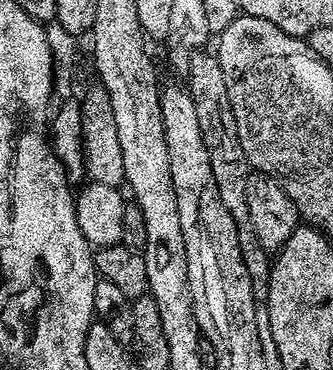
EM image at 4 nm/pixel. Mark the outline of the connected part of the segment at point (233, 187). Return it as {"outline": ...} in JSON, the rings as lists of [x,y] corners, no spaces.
{"outline":[[[198,51],[190,56],[187,62],[187,70],[189,69],[187,88],[193,96],[195,115],[199,118],[199,131],[203,131],[203,143],[209,148],[211,172],[215,175],[215,187],[219,187],[219,199],[223,199],[223,207],[227,207],[227,211],[231,211],[231,219],[235,219],[239,251],[243,255],[247,275],[251,279],[253,297],[258,303],[263,303],[267,299],[271,257],[270,254],[265,253],[255,237],[251,213],[248,210],[247,181],[251,174],[251,166],[243,151],[243,143],[239,143],[235,115],[227,99],[227,83],[223,83],[223,67],[219,67],[216,56],[212,52],[205,52]]]}

